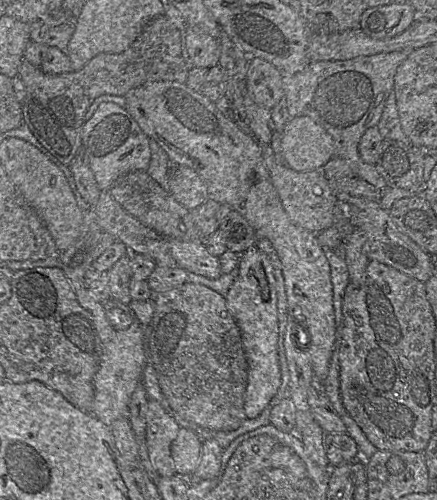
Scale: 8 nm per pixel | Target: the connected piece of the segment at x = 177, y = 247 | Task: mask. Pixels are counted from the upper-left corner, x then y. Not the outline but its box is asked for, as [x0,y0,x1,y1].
[167,238,221,279]

